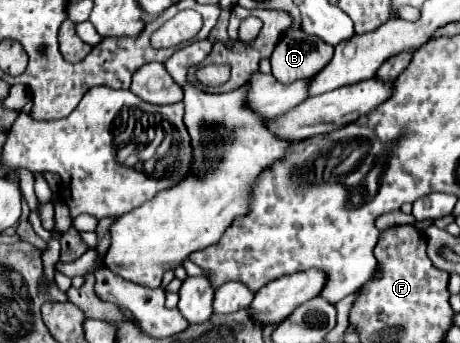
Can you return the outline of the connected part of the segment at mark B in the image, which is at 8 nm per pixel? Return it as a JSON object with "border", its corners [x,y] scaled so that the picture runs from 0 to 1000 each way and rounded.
{"border":[[[652,85],[630,90],[600,137],[587,166],[591,219],[609,242],[635,242],[687,219],[717,172],[726,137],[700,114],[661,102]]]}

